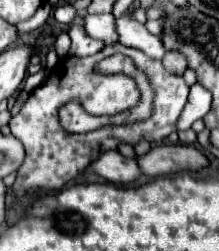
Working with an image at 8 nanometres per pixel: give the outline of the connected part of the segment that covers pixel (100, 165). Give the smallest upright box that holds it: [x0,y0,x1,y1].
[90,150,140,184]

